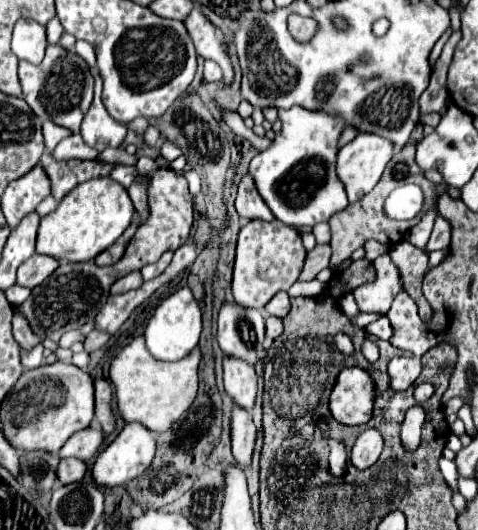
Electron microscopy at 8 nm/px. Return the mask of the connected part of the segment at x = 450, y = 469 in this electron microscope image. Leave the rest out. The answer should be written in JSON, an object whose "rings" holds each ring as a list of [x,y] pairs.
{"rings":[[[440,457],[438,465],[440,465],[440,471],[442,471],[444,479],[446,479],[446,481],[450,483],[450,487],[456,491],[456,489],[458,489],[458,485],[456,485],[456,463],[450,461],[450,459],[446,459],[446,457]]]}

